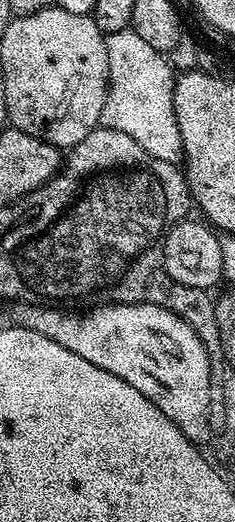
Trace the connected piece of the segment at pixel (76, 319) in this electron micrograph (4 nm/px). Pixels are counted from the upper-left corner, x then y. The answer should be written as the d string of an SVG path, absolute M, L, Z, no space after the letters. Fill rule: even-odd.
M105 302L93 306L90 312L60 312L57 306L25 306L17 312L20 327L30 328L43 338L51 338L51 342L59 342L71 354L79 354L79 358L87 358L91 366L99 366L99 370L107 370L107 374L115 374L115 378L123 378L127 386L135 386L143 398L155 402L175 426L191 443L205 446L211 435L209 427L209 407L211 406L211 370L209 355L198 338L197 332L182 318L176 316L169 308L162 308L156 302Z

